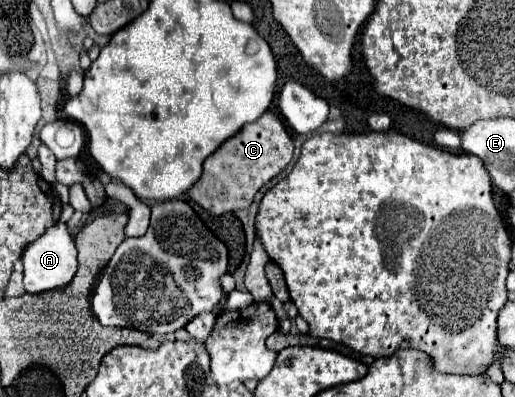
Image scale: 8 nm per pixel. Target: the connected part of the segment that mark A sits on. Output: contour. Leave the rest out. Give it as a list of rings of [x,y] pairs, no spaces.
[[[55,223],[37,239],[31,243],[23,253],[23,265],[25,265],[25,291],[27,293],[43,293],[51,289],[59,289],[71,283],[71,279],[77,273],[77,249],[75,241],[71,239],[65,223]]]

